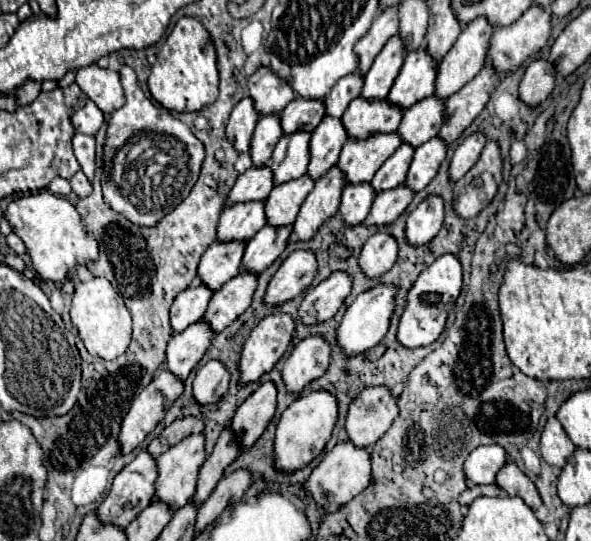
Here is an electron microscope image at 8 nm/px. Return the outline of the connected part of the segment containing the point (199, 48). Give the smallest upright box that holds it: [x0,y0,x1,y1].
[149,18,217,112]

